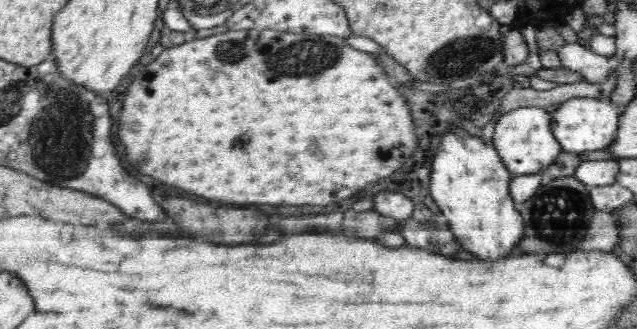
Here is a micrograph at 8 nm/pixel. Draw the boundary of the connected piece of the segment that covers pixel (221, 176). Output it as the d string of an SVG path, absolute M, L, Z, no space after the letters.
M237 30L222 34L214 34L205 38L194 39L190 42L165 48L153 62L145 66L145 70L134 76L132 84L127 88L127 93L122 102L122 110L117 120L118 142L124 146L126 160L129 168L152 176L168 186L180 188L194 196L230 204L332 204L344 198L354 198L361 190L380 178L386 178L396 172L404 163L410 160L417 147L417 138L414 134L416 125L408 110L407 100L402 92L386 82L382 64L378 56L368 52L354 50L344 44L340 36L294 34L290 32L266 30Z

